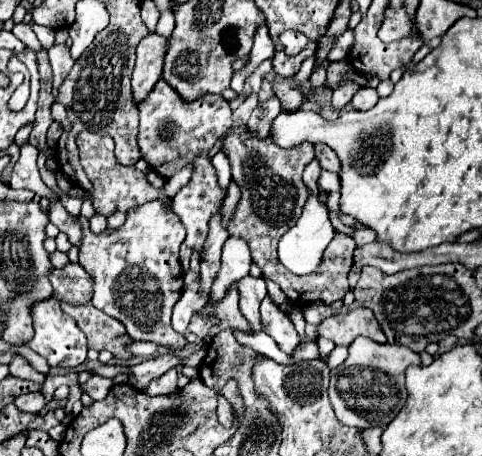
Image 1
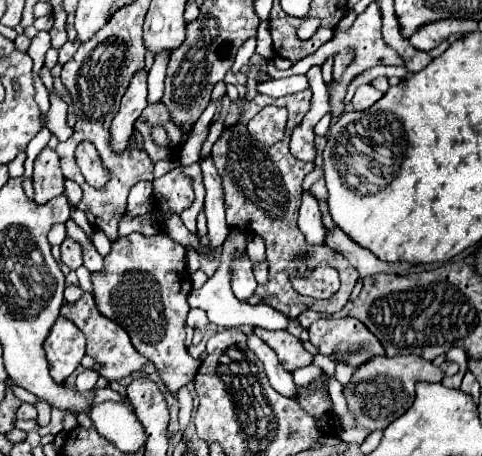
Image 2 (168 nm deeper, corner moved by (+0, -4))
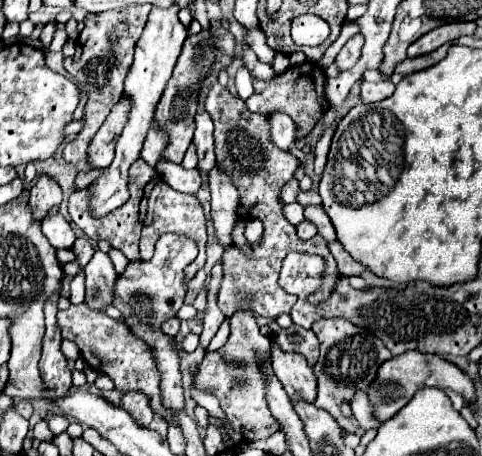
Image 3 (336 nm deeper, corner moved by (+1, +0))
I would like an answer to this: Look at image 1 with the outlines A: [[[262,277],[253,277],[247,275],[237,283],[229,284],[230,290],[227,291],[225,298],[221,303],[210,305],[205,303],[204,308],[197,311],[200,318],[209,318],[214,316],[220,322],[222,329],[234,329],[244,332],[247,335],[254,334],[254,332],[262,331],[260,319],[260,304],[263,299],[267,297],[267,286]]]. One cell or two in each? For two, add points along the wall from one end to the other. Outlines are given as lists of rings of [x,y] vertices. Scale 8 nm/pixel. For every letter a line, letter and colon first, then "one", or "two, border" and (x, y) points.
A: two, border (236, 283), (240, 313), (249, 322), (254, 331)

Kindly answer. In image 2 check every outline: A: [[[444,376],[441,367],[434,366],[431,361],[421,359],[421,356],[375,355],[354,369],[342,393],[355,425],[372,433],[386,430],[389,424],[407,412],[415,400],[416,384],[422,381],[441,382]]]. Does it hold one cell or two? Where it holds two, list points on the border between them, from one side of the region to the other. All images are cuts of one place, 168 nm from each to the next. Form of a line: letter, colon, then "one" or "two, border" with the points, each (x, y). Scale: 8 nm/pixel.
A: one

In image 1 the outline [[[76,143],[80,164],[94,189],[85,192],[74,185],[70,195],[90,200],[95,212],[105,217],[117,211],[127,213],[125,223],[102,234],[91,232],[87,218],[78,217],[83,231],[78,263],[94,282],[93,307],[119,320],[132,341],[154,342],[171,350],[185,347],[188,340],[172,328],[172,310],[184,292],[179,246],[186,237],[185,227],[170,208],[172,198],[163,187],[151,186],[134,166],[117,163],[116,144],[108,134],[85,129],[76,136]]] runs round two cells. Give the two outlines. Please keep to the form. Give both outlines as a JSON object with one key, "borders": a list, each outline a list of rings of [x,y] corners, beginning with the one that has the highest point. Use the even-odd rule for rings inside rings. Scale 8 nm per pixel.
{"borders":[[[[87,129],[76,136],[80,164],[83,166],[88,180],[92,182],[94,189],[91,192],[85,192],[75,185],[70,189],[70,195],[82,200],[90,200],[95,208],[95,212],[102,216],[112,216],[120,211],[127,213],[129,210],[153,201],[161,201],[165,206],[170,207],[172,198],[167,195],[164,188],[154,188],[147,181],[147,176],[134,166],[121,166],[116,160],[116,144],[108,134],[92,132]]],[[[153,201],[129,210],[125,223],[116,229],[106,229],[102,234],[91,232],[87,218],[81,215],[78,219],[83,231],[78,263],[94,282],[91,300],[93,307],[119,320],[132,341],[154,342],[155,345],[171,350],[185,347],[188,340],[172,328],[172,310],[184,292],[184,271],[179,262],[179,246],[185,241],[186,230],[177,214],[161,201]]]]}

